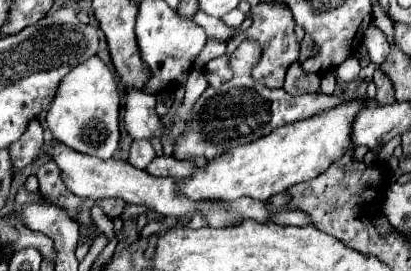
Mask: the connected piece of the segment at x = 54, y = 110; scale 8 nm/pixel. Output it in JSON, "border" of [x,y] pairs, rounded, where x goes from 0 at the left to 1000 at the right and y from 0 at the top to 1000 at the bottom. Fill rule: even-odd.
{"border":[[[221,210],[187,255],[178,255],[144,321],[144,358],[124,380],[114,410],[114,469],[124,476],[134,520],[158,528],[163,542],[231,572],[241,587],[265,587],[290,535],[290,395],[294,351],[280,306],[280,277],[241,210]]]}

